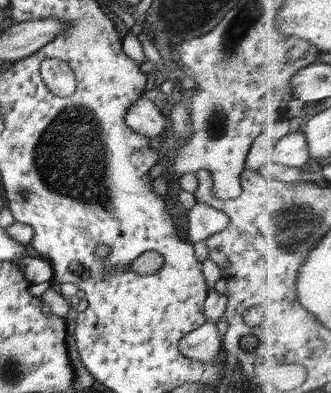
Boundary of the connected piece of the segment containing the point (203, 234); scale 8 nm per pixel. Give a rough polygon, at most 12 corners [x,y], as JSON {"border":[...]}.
{"border":[[200,201],[187,214],[192,244],[227,226],[221,210]]}

